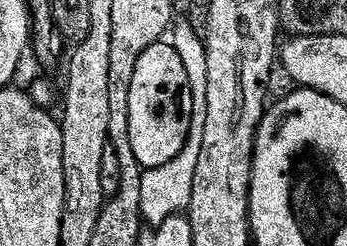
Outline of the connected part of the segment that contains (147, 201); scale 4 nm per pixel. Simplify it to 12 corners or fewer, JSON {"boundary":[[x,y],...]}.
{"boundary":[[175,22],[172,45],[192,89],[188,141],[168,165],[143,170],[140,209],[158,228],[183,214],[208,121],[206,40]]}

